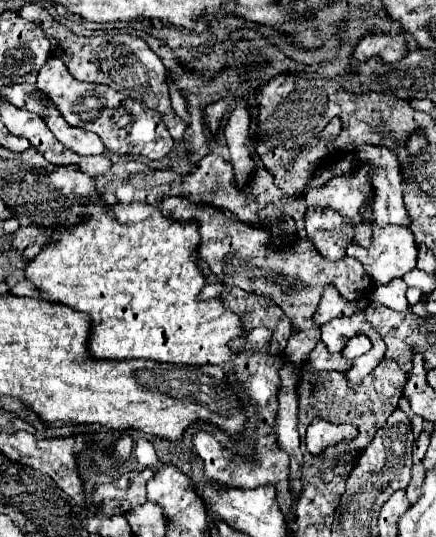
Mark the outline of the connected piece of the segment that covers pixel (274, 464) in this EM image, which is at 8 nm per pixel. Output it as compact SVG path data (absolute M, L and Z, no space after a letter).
M259 370L255 378L251 378L253 382L247 382L247 392L249 396L255 400L257 408L259 408L259 430L257 430L257 446L255 446L255 462L243 462L241 456L233 456L231 452L223 450L219 446L219 442L215 440L215 436L207 434L207 432L197 432L193 436L193 446L197 450L197 454L203 458L205 462L205 474L217 484L217 486L239 486L239 488L255 488L255 486L267 486L273 484L277 486L277 500L283 508L283 514L287 516L287 520L293 520L293 508L291 508L291 494L289 494L289 456L279 448L277 444L277 436L273 432L275 426L275 418L269 412L269 370Z

